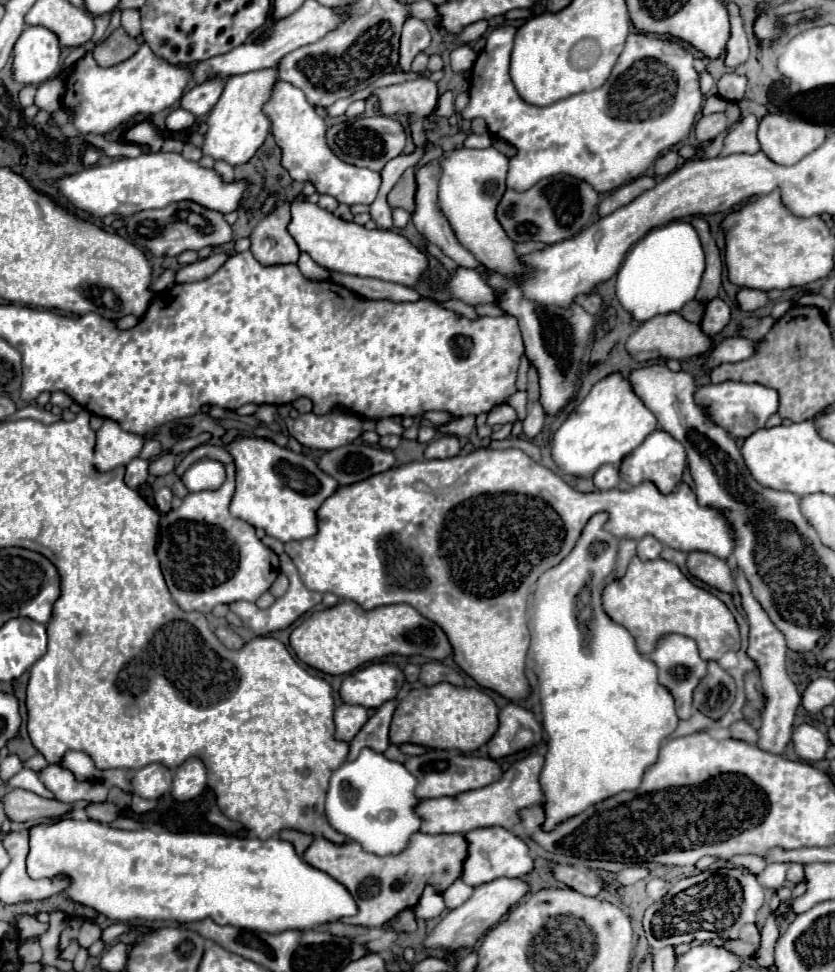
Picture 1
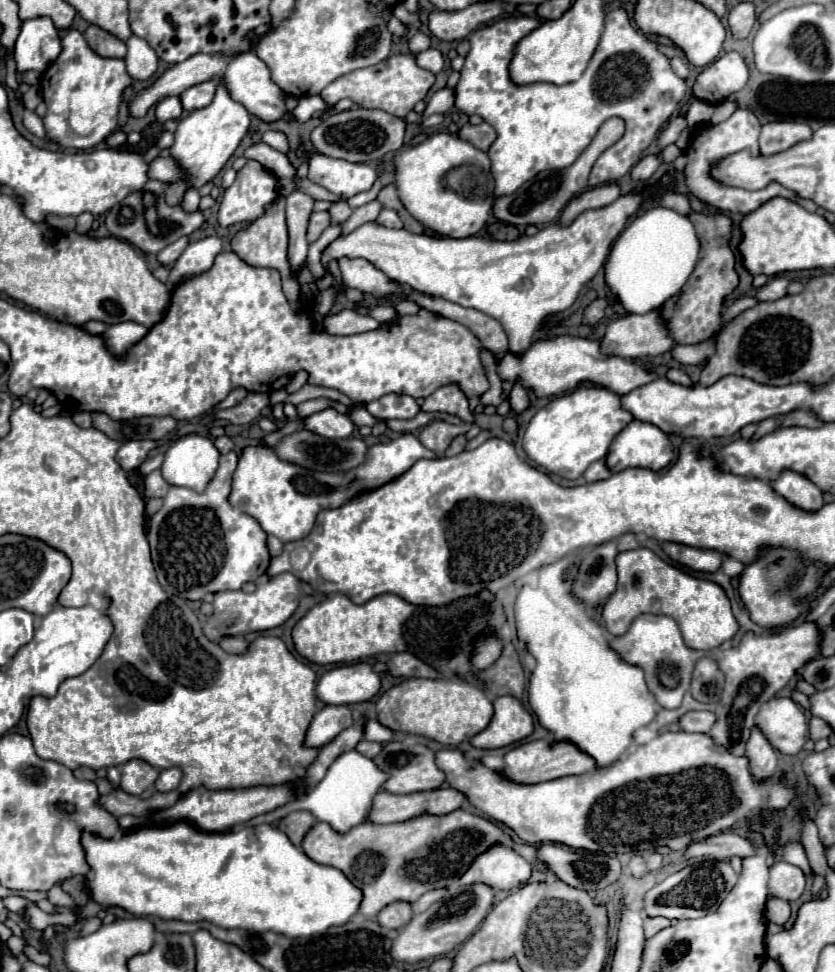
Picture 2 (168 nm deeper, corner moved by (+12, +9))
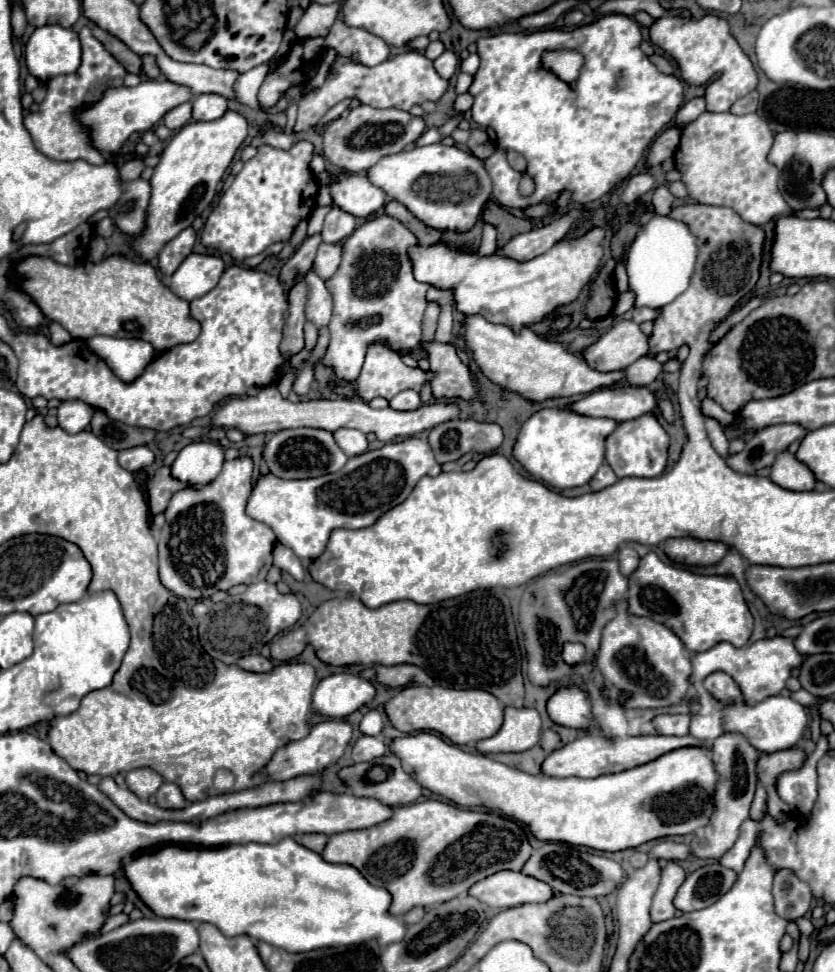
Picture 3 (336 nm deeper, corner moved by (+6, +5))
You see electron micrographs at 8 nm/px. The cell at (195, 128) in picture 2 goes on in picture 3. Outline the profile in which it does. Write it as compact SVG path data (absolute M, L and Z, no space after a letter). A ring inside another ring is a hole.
M226 110L222 118L186 124L182 126L168 142L160 156L160 164L154 168L152 184L152 200L146 218L146 230L134 238L134 248L140 252L144 260L150 260L158 254L158 250L178 236L184 228L188 228L196 216L204 214L210 206L216 186L222 180L226 168L230 166L236 150L248 136L248 120L234 112Z

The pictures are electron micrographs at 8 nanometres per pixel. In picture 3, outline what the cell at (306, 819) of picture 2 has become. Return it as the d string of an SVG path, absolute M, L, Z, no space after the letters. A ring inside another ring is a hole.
M296 834L294 840L298 844L302 844L302 846L306 846L308 850L320 854L322 848L324 848L324 844L326 844L326 840L328 840L328 836L326 834Z

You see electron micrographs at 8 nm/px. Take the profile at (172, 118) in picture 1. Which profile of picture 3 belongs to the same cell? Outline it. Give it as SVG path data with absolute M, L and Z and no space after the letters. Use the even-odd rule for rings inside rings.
M184 102L176 108L172 108L166 116L164 116L164 124L170 130L180 130L184 124L188 124L192 118L192 102Z

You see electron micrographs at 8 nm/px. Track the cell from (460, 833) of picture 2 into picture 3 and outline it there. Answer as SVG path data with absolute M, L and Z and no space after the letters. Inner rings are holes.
M438 800L398 806L388 822L366 830L336 832L328 838L322 858L332 864L354 866L368 882L392 894L392 916L414 906L434 906L452 900L478 880L498 870L520 870L532 846L524 830L502 816L462 810Z

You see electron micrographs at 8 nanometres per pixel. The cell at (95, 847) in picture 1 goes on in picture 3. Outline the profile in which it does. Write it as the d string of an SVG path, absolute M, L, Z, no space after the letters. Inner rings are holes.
M294 838L278 844L232 844L220 848L166 844L158 850L146 850L128 862L122 862L124 876L138 898L160 918L178 918L188 922L214 924L224 936L246 934L288 952L308 952L330 946L352 946L376 938L386 946L400 942L406 924L388 914L390 894L376 888L352 866L324 862L320 854L300 846Z

